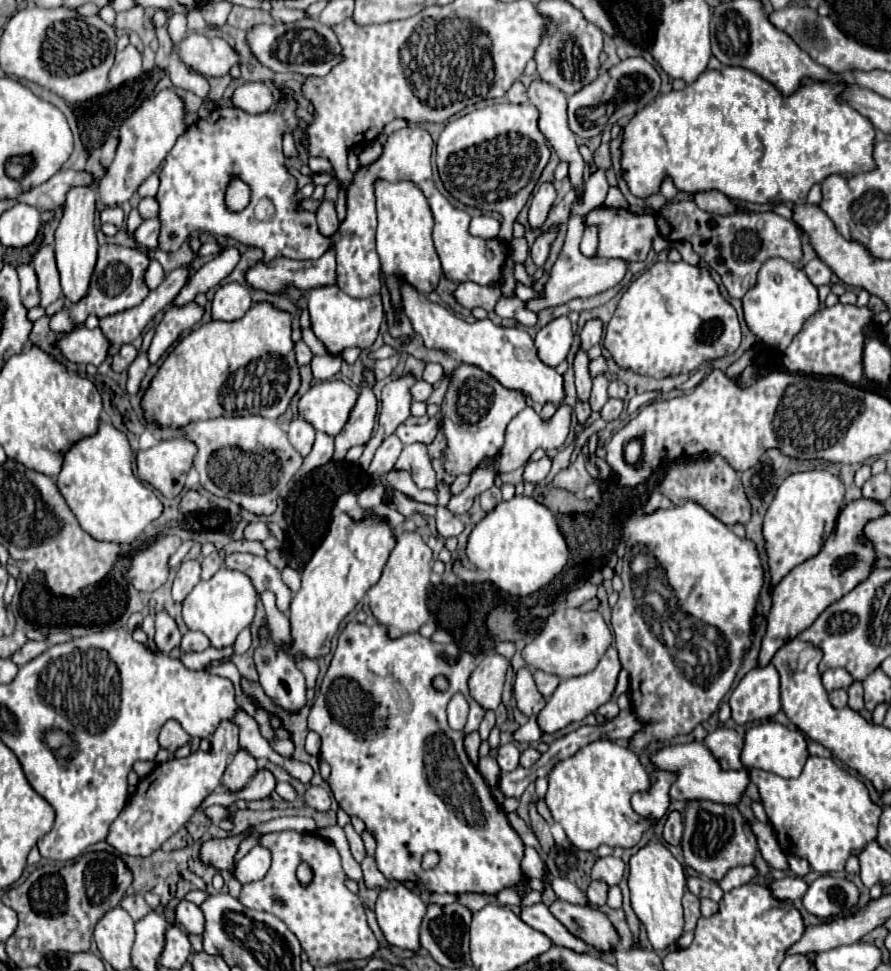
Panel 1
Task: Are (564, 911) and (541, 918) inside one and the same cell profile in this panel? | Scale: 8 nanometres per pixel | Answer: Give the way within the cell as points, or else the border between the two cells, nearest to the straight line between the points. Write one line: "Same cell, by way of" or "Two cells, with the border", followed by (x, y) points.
Two cells, with the border (549, 907), (552, 916), (559, 920), (572, 936), (577, 936), (580, 940), (585, 941), (590, 948), (593, 948), (593, 952)

